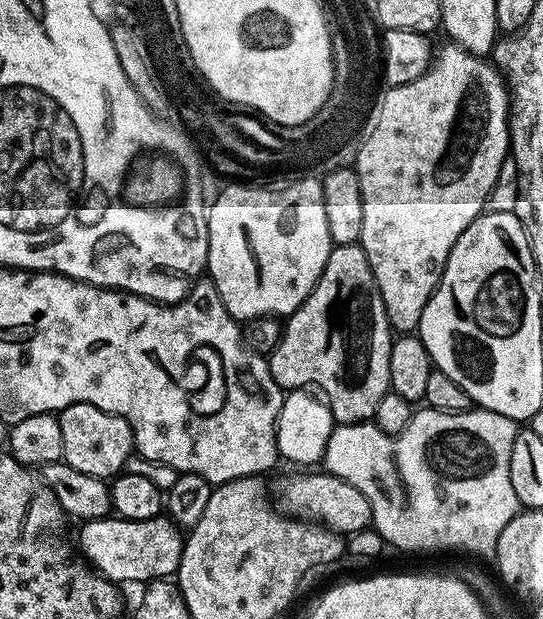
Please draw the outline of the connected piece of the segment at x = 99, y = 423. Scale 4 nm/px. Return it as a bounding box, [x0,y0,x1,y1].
[57,404,135,478]

